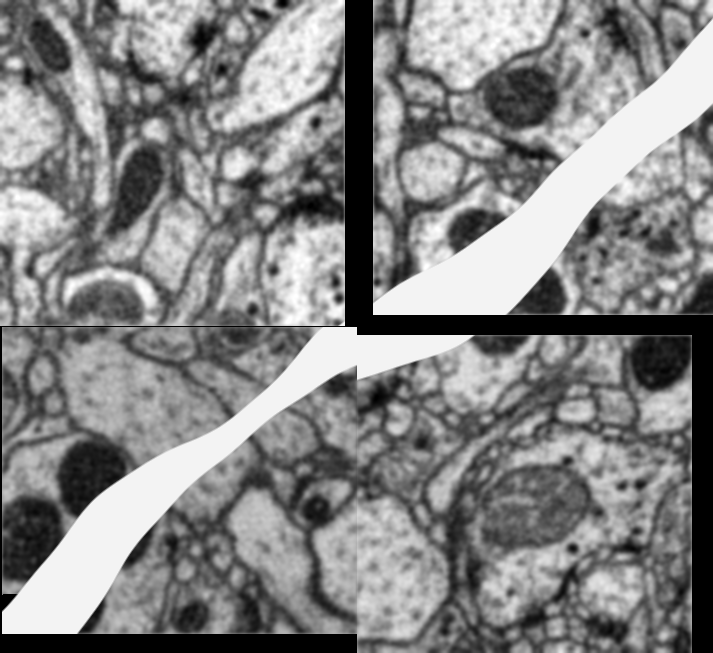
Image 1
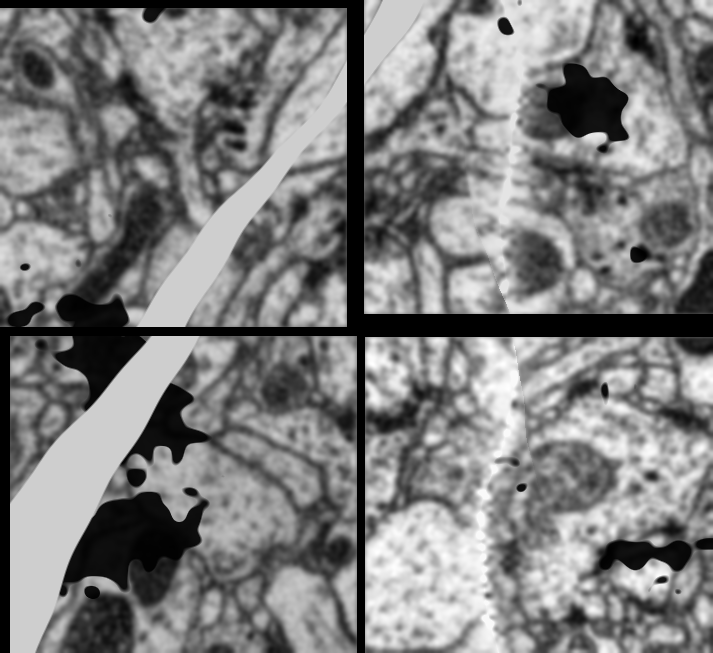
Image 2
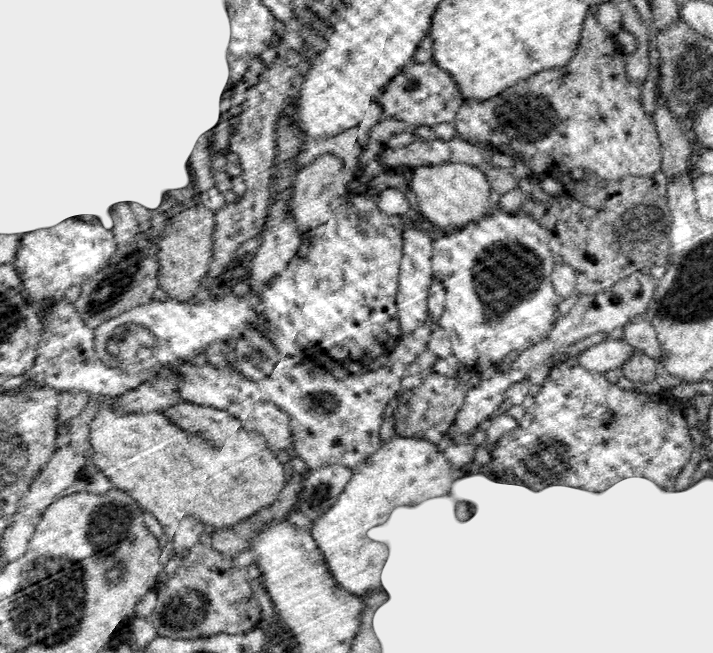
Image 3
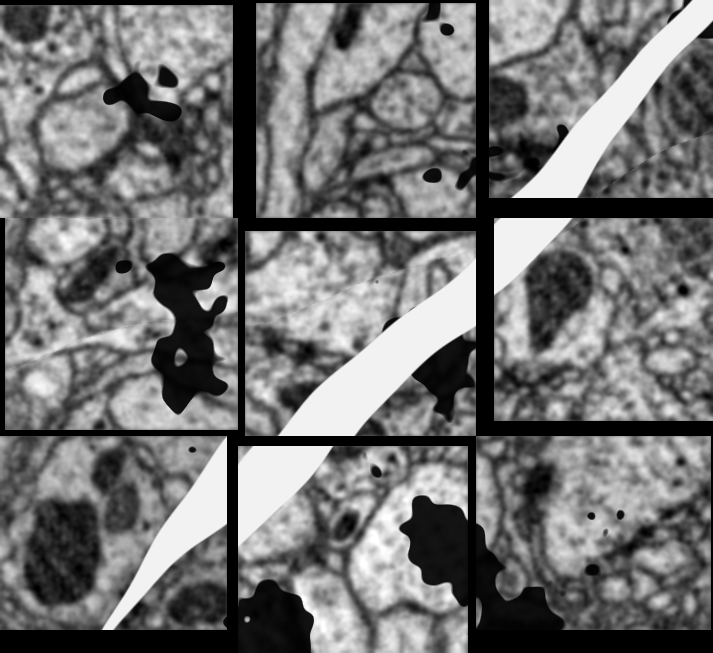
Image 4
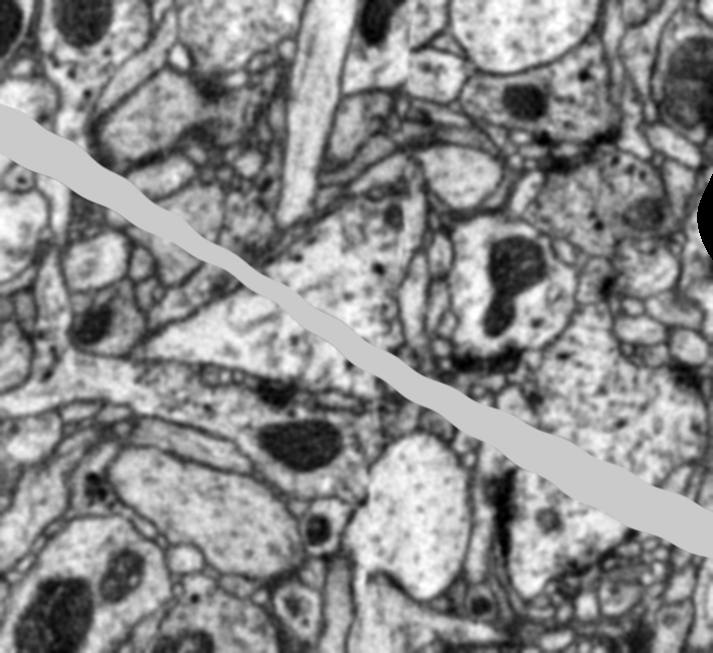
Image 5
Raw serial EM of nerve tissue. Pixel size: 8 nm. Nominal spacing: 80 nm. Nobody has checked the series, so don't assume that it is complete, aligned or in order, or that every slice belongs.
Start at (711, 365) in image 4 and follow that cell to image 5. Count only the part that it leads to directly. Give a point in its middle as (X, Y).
(691, 350)

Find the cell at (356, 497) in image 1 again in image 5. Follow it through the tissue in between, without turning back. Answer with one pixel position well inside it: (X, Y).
(410, 516)

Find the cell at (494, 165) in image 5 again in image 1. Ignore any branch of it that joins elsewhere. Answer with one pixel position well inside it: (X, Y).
(430, 171)

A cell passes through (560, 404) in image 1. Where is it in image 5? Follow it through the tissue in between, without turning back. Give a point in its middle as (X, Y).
(644, 331)

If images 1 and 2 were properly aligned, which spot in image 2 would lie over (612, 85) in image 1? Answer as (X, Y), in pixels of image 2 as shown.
(640, 99)

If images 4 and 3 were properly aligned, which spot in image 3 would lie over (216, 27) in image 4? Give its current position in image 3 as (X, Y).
(244, 39)

